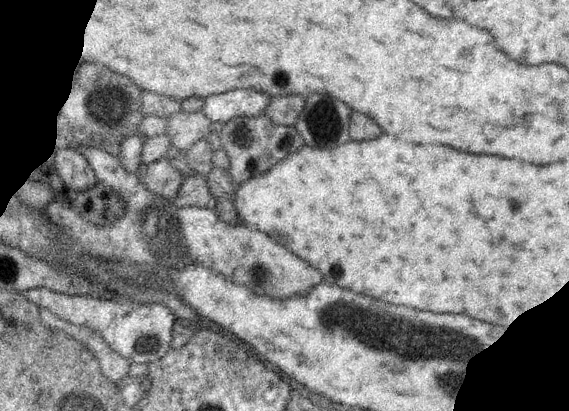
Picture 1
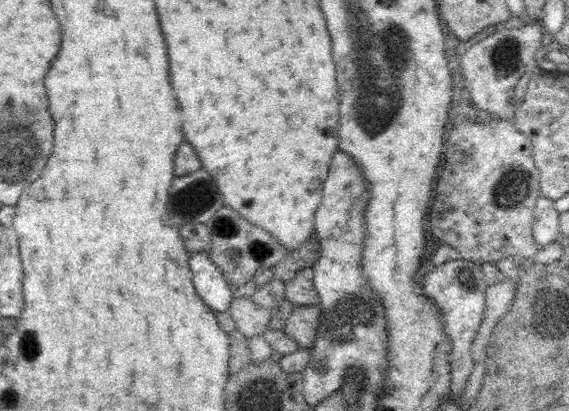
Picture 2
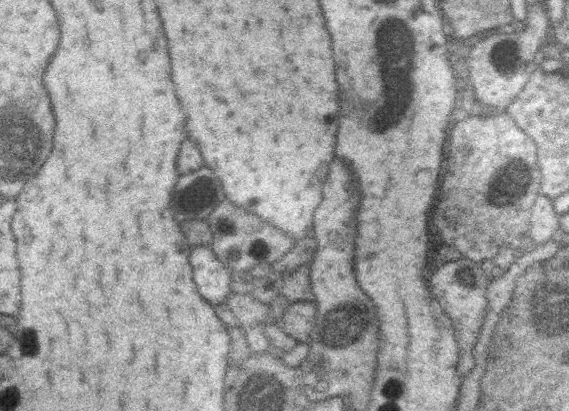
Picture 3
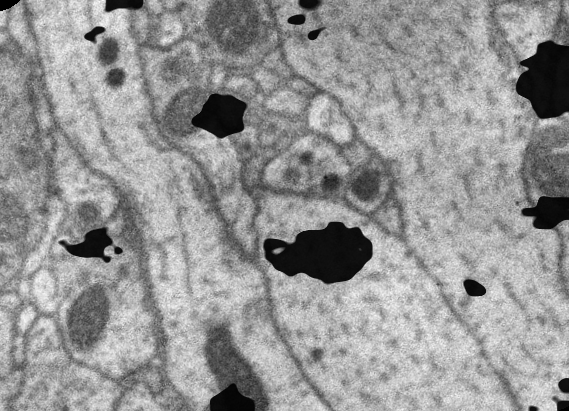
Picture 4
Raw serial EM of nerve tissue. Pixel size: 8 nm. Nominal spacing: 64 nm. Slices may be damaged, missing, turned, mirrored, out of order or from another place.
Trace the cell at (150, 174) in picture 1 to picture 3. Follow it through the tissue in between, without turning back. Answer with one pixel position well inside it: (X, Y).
(300, 319)

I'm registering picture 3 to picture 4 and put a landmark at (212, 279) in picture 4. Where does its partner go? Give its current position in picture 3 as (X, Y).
(380, 165)

